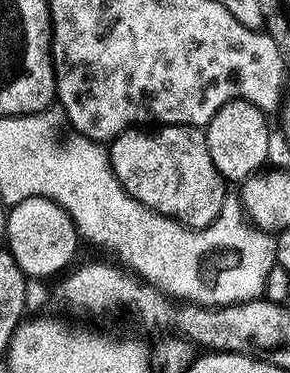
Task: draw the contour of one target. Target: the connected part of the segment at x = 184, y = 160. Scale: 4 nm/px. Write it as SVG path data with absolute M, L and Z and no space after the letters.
M161 125L153 129L130 129L121 132L108 144L109 164L113 166L117 180L125 188L127 194L137 199L149 210L159 215L167 215L171 219L179 219L197 229L204 229L213 222L226 206L225 186L221 173L211 159L207 137L200 127L184 125Z

